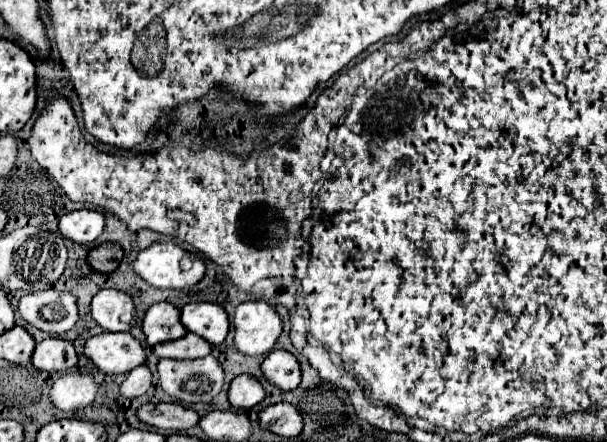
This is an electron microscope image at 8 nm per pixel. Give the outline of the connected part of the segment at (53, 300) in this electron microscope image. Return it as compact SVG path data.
M38 290L20 300L20 316L34 328L62 336L78 322L78 304L72 292Z

